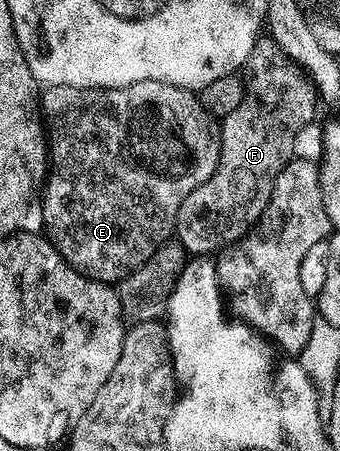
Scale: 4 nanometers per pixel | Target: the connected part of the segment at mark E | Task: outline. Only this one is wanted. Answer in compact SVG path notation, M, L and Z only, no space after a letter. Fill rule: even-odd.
M140 81L118 89L80 89L70 85L50 85L40 94L39 108L44 114L43 121L48 126L47 137L52 145L51 168L43 182L43 192L39 197L44 236L48 237L58 255L84 277L106 283L119 283L128 273L135 272L143 263L147 263L153 252L174 236L183 199L187 199L187 195L191 195L191 191L195 191L199 183L207 183L207 179L211 179L219 163L221 150L221 134L215 128L214 118L203 108L201 98L194 90L162 81Z

